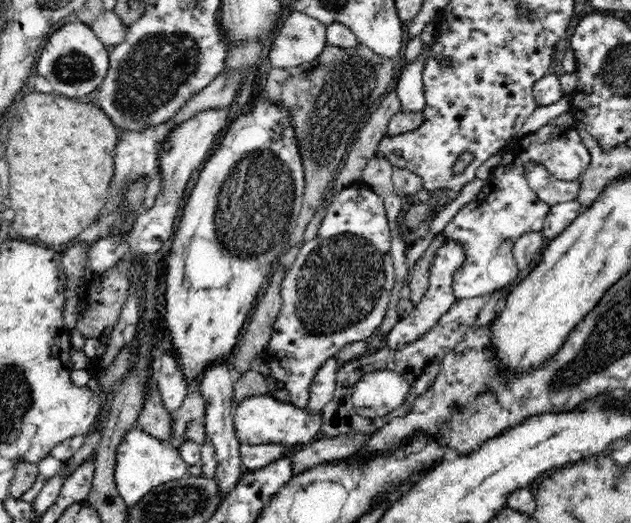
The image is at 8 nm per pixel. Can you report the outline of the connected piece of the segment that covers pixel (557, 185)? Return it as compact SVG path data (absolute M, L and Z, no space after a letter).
M530 161L522 166L524 177L529 182L529 188L539 197L539 200L550 207L565 201L575 201L579 197L581 182L559 180L551 177L545 166Z

